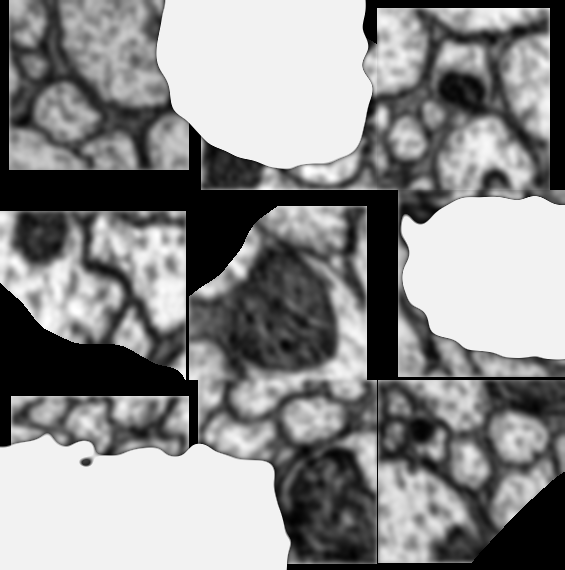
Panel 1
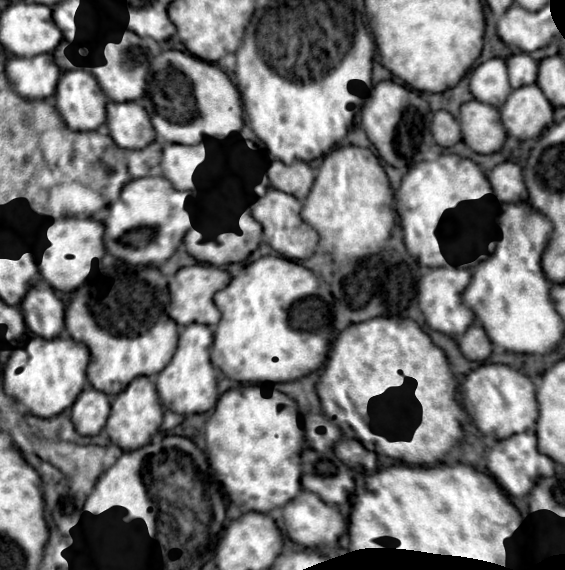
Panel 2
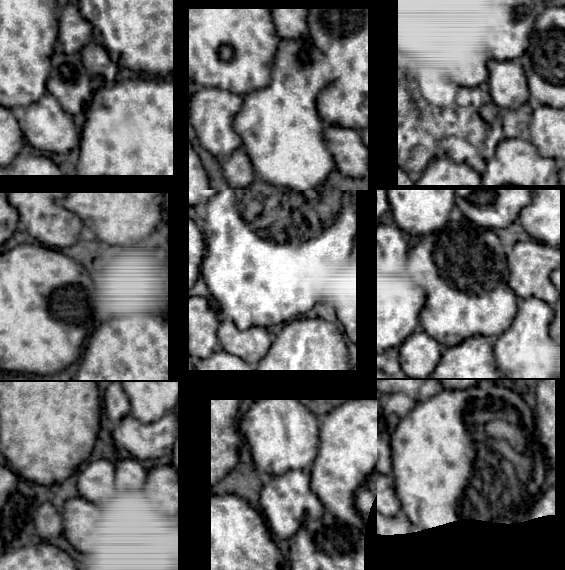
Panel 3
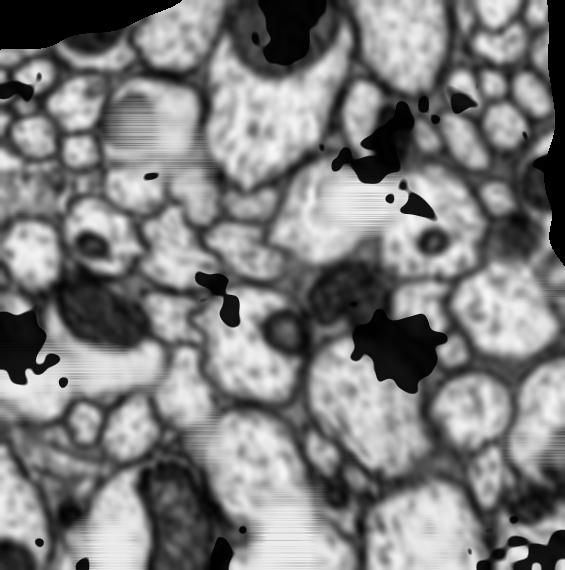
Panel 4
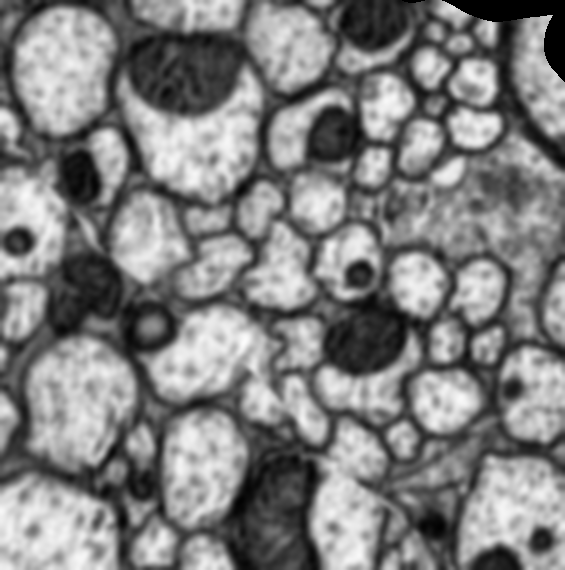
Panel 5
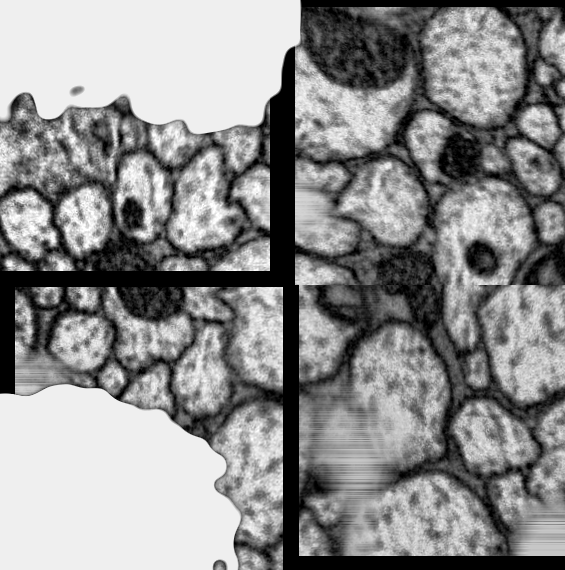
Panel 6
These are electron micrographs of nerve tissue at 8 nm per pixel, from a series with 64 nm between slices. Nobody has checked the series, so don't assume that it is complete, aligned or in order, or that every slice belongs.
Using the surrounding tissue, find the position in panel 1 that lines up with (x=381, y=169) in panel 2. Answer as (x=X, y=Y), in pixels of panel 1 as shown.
(x=502, y=88)

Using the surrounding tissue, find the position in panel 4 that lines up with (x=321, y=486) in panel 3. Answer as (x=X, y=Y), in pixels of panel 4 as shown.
(x=515, y=453)

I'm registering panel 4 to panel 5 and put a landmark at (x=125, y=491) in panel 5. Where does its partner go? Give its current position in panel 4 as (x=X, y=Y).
(x=352, y=496)

